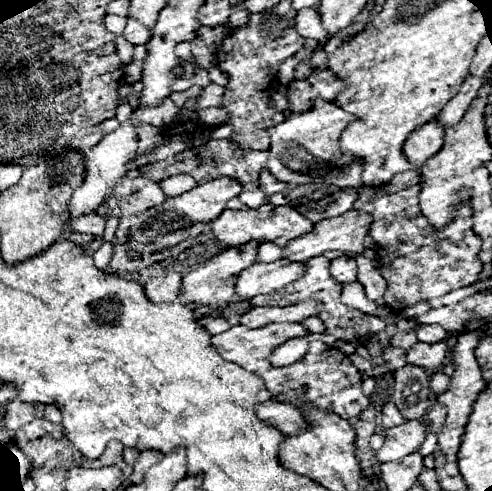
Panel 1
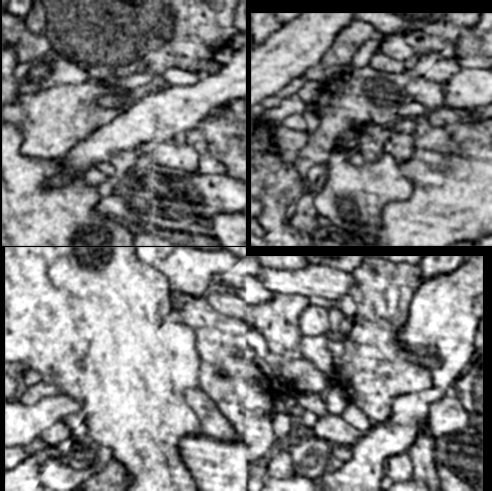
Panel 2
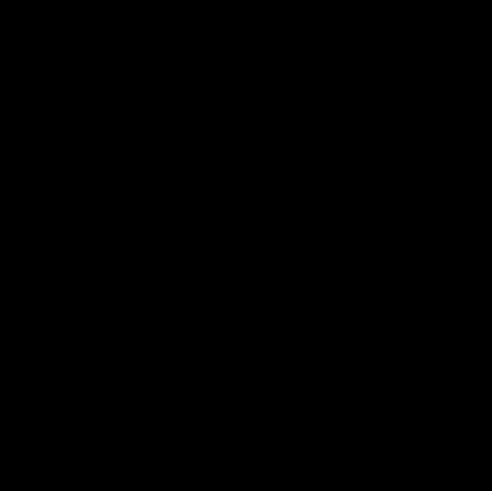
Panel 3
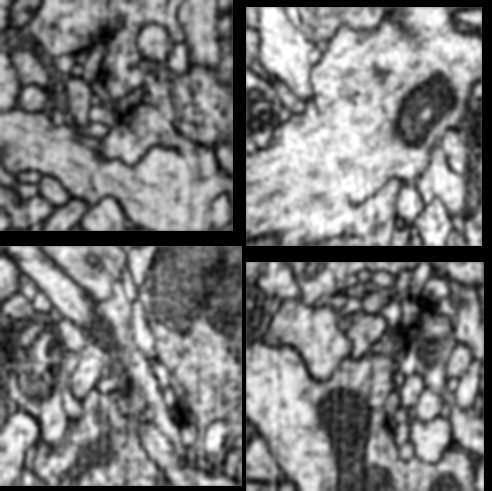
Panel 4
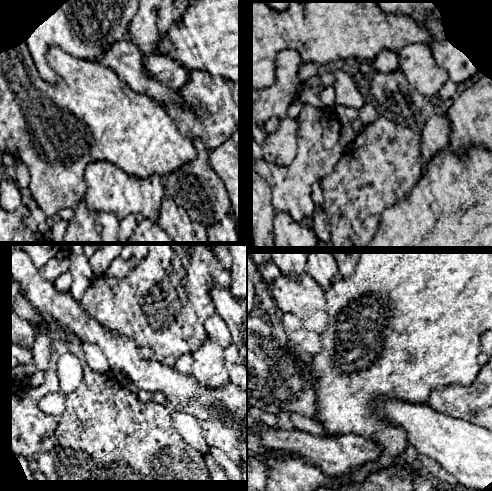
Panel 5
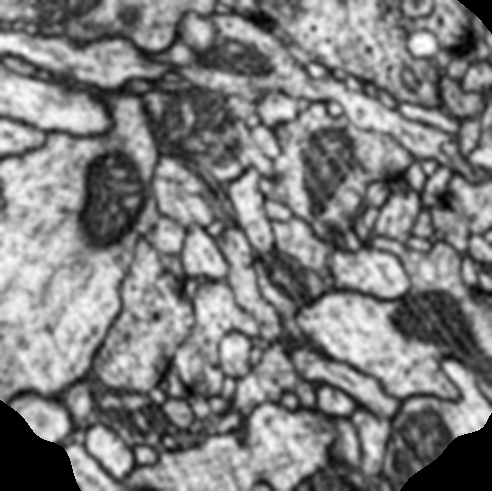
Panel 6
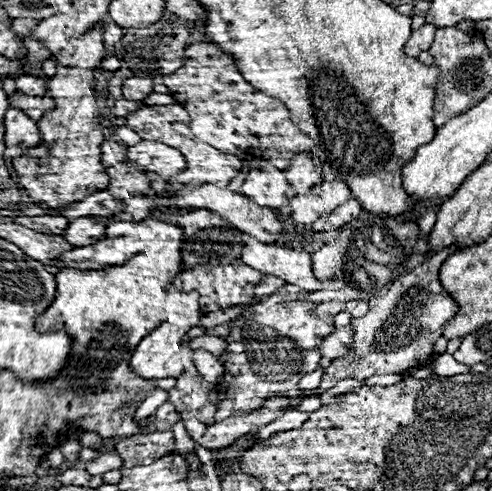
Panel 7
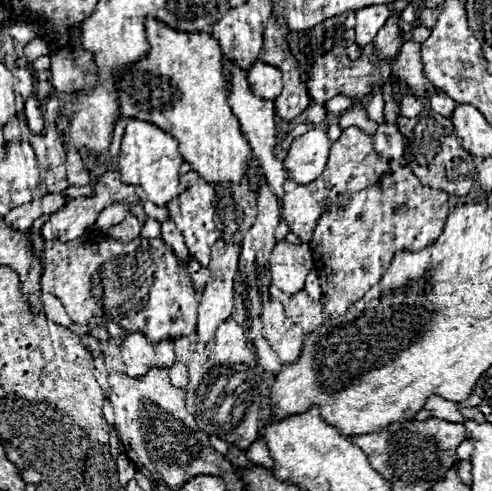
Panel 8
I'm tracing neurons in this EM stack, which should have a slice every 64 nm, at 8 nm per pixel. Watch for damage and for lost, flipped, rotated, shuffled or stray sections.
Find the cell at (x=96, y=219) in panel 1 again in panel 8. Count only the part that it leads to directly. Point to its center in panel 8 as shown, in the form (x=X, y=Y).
(x=180, y=375)

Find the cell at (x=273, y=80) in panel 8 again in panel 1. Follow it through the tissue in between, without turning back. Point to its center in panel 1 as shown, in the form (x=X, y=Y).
(x=421, y=145)

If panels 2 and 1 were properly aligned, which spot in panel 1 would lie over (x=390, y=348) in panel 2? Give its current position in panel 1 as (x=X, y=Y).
(x=424, y=256)

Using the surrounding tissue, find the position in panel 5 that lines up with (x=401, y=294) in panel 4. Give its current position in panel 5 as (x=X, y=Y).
(x=89, y=262)

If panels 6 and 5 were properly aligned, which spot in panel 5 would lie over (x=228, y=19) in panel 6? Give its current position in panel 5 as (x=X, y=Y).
(x=237, y=460)

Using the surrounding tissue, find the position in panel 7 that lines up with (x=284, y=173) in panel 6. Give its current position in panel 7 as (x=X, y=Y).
(x=286, y=311)

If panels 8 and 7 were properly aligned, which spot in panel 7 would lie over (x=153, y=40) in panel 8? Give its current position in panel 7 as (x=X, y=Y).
(x=68, y=321)

